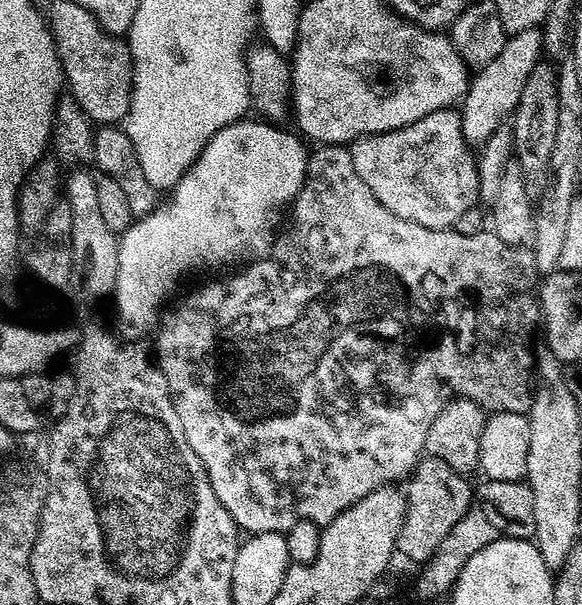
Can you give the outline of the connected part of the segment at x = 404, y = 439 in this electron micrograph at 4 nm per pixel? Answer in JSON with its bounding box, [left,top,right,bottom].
[155,145,541,533]

